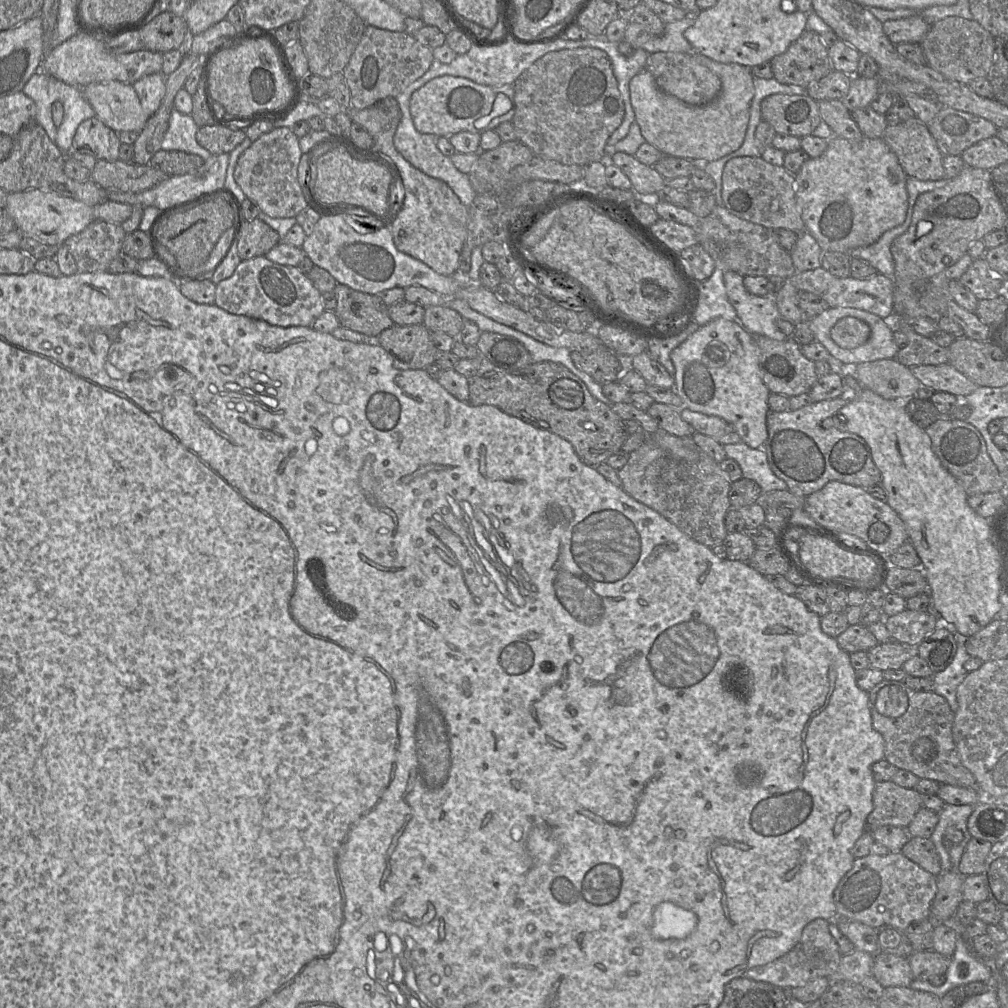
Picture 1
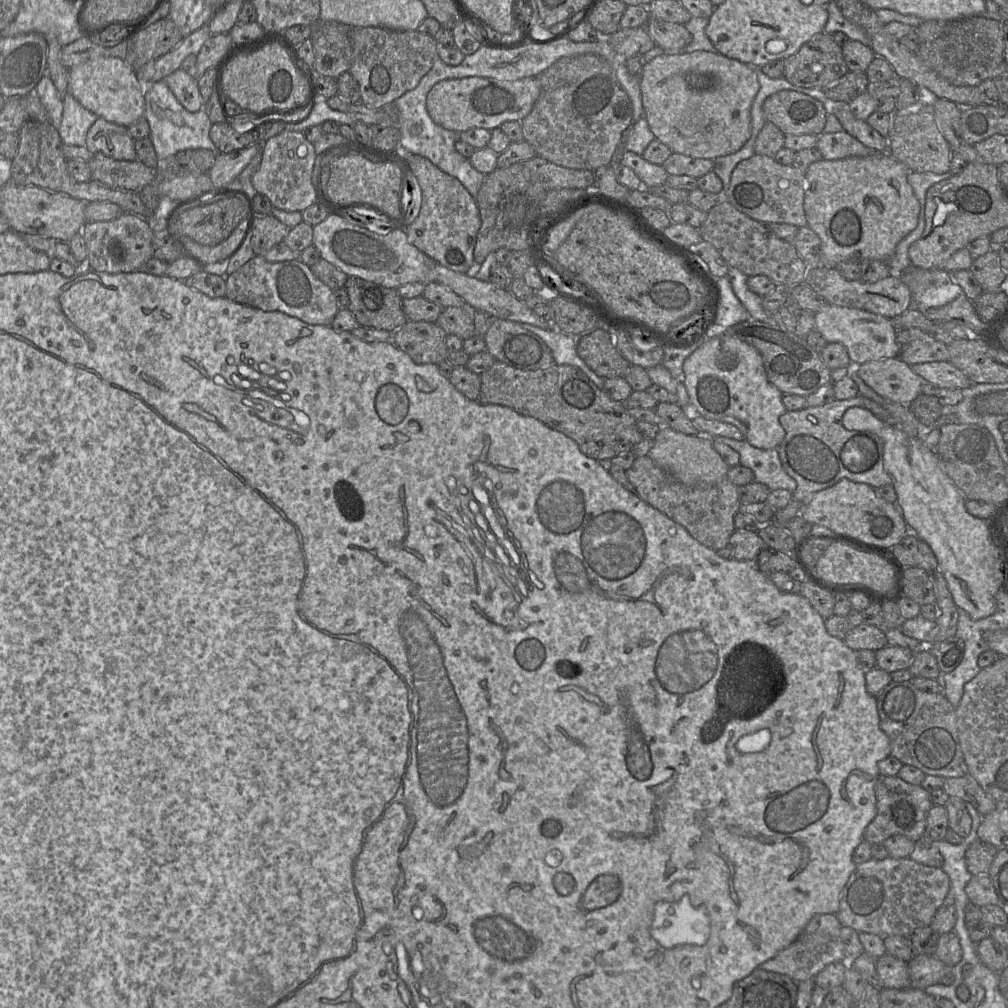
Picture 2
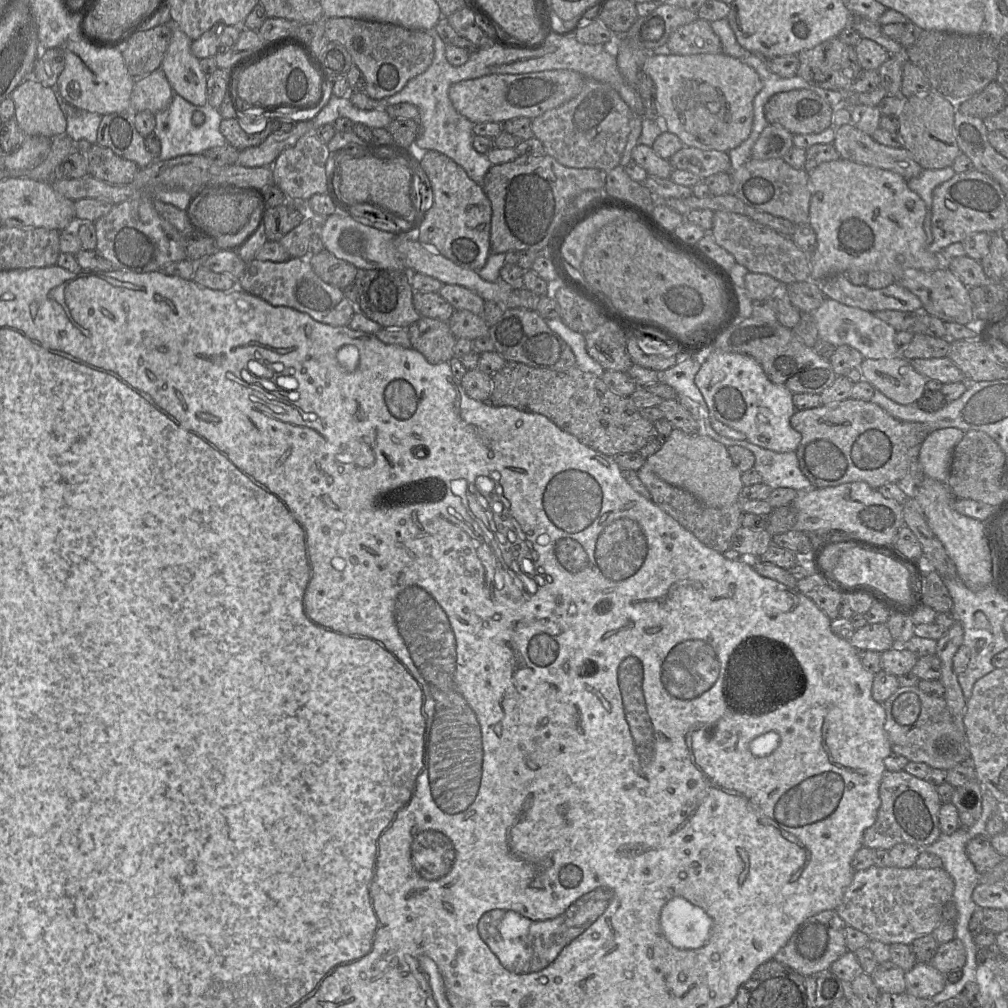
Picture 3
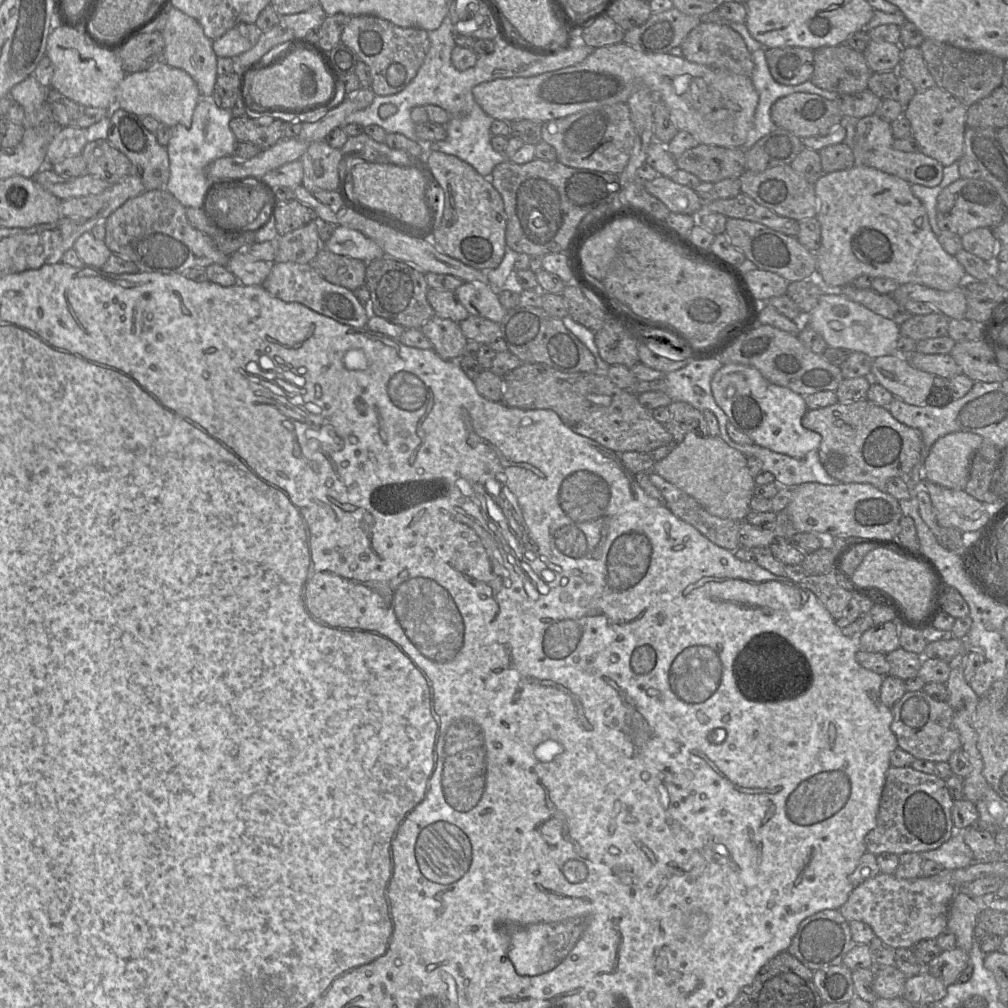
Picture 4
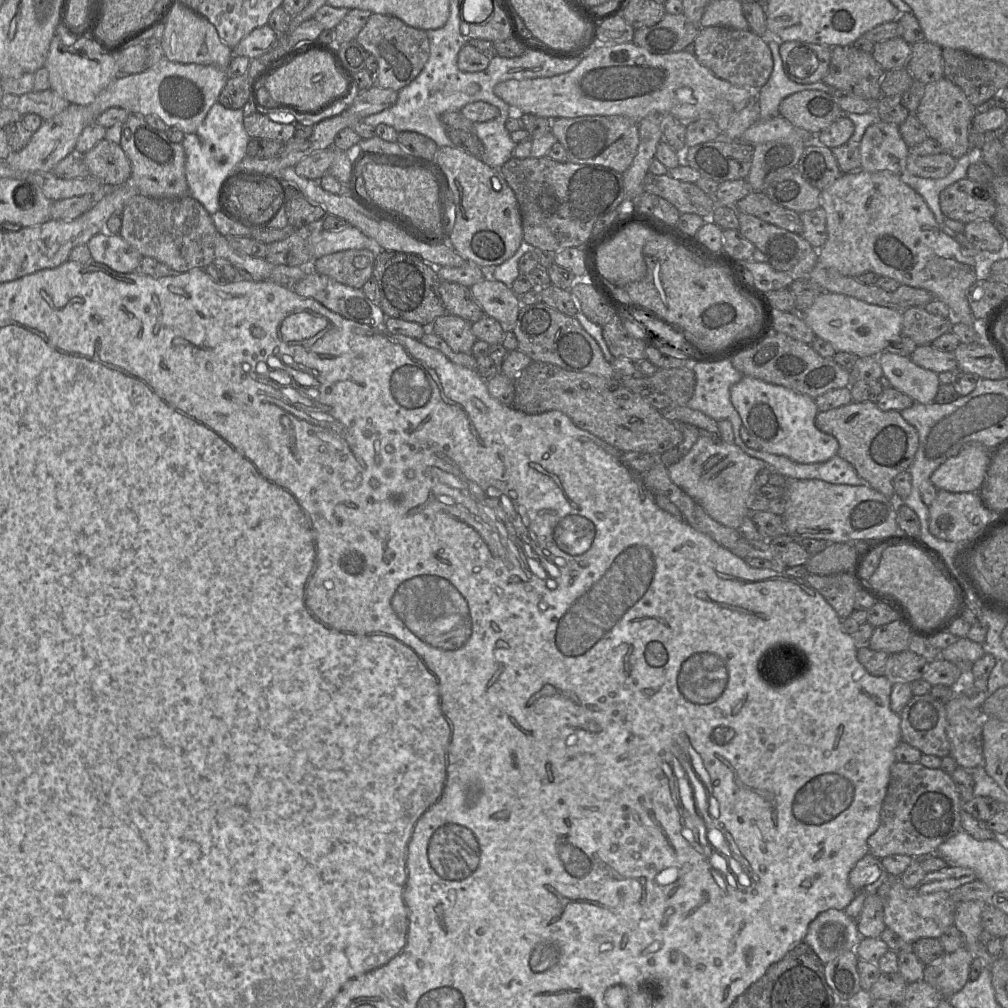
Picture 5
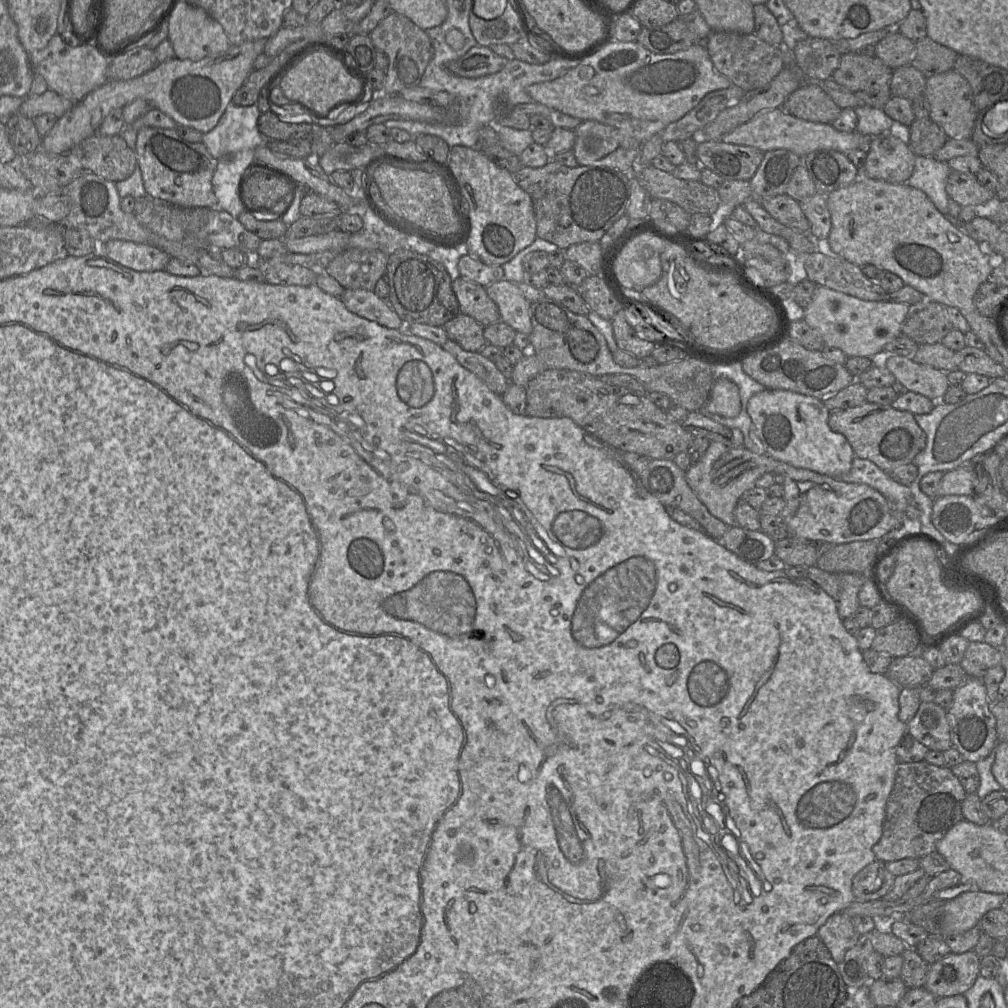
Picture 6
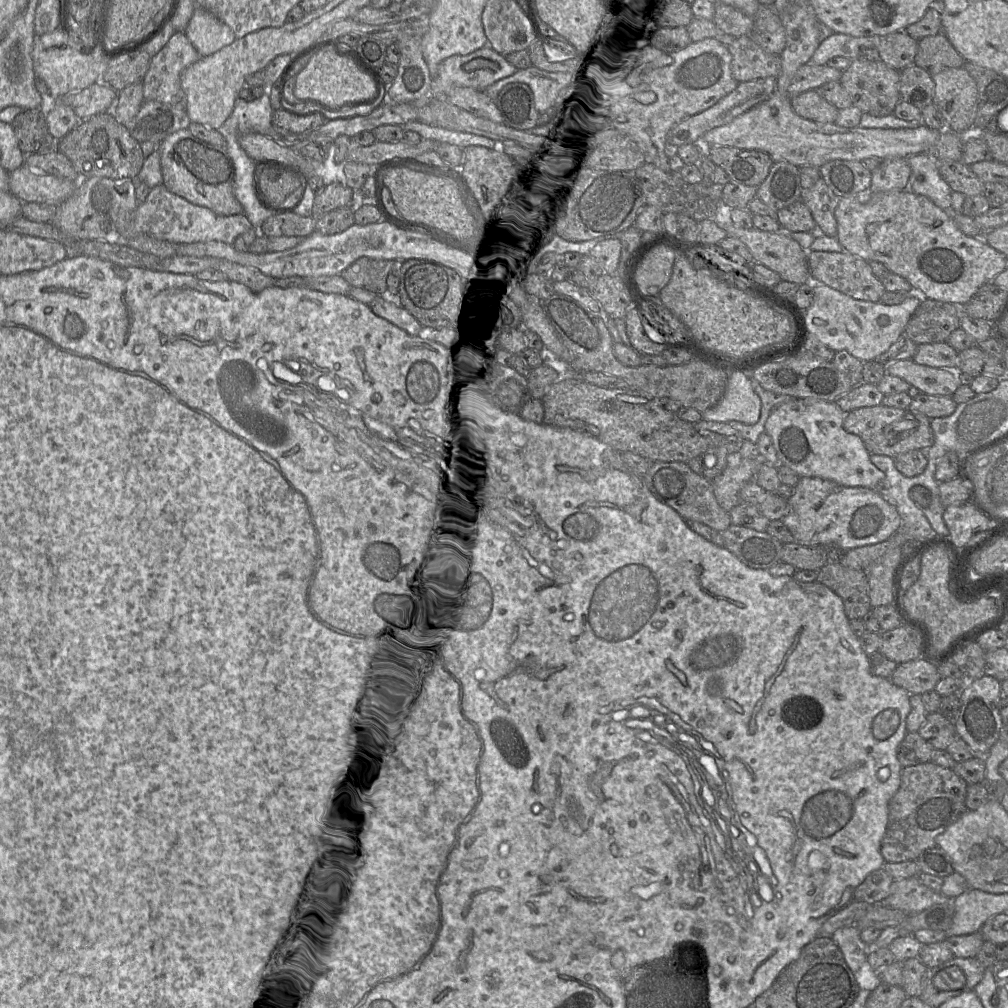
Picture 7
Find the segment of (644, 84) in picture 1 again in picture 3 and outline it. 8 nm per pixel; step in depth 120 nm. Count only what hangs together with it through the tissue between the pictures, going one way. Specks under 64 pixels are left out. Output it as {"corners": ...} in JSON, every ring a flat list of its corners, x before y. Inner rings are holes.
{"corners":[[721,54,653,55,645,62,656,93,658,116,664,131,676,135,685,147,728,152,751,133,753,104,762,88,758,74,744,62]]}

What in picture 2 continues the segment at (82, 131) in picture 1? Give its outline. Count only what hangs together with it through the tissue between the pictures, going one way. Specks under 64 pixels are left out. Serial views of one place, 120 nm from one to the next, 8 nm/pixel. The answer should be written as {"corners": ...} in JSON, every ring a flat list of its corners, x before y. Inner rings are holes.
{"corners":[[98,118,87,132,85,147,93,154,102,153,115,160,134,161,137,159,134,142,135,140,128,132,128,127]]}

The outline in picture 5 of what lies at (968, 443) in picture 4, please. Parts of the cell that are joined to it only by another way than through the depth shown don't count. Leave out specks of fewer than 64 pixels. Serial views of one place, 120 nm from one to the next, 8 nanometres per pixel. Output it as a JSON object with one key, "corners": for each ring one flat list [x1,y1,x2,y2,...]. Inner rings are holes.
{"corners":[[982,444,964,446,956,455,942,463,931,475,938,490,948,492,978,492,987,473,987,452]]}

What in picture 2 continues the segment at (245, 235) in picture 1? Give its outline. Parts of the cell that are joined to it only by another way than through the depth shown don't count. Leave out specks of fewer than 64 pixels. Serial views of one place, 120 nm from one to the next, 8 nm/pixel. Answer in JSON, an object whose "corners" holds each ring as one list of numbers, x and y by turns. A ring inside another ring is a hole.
{"corners":[[271,214,254,216,250,228,250,240,255,255,264,255,282,243,290,229]]}

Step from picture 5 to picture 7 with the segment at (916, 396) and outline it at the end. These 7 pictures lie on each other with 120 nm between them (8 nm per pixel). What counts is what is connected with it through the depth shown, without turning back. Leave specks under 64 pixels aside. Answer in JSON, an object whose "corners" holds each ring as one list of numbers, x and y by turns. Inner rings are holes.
{"corners":[[913,359,898,360,887,365,887,373,907,381,912,392,936,396,951,396,961,385,960,369,929,367]]}

